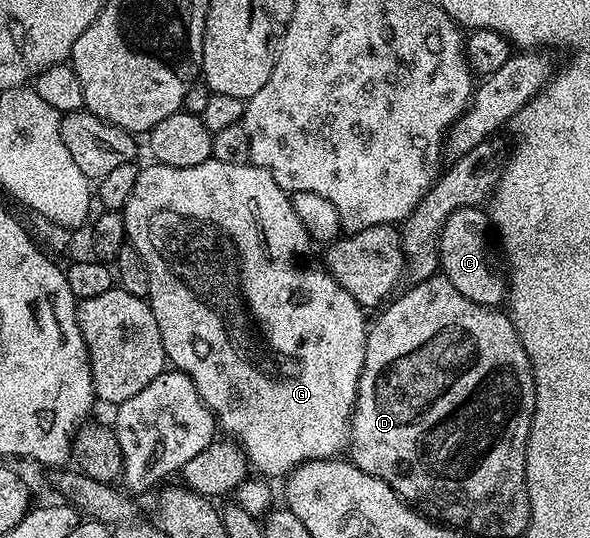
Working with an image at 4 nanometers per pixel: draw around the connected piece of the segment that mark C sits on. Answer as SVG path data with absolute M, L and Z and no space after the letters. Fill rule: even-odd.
M482 206L459 209L445 221L439 234L439 266L443 278L451 282L453 289L477 305L498 308L499 302L508 298L509 279L493 242L488 212Z

